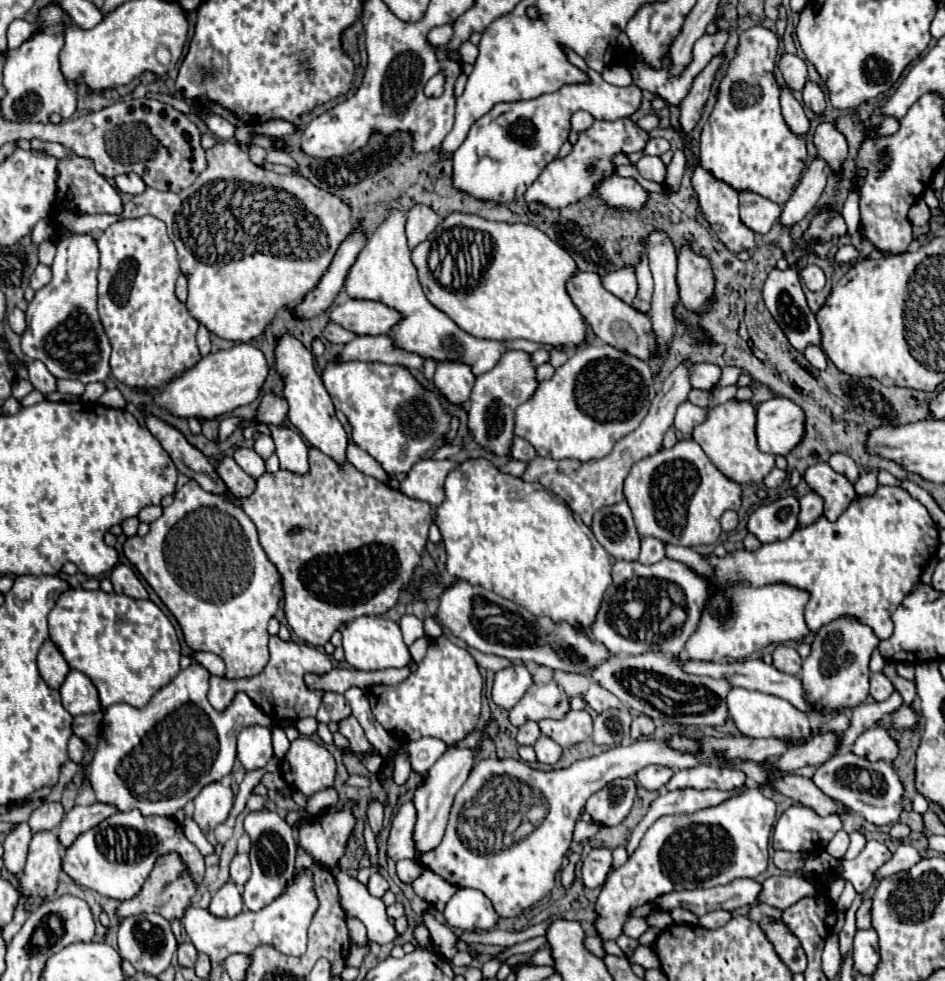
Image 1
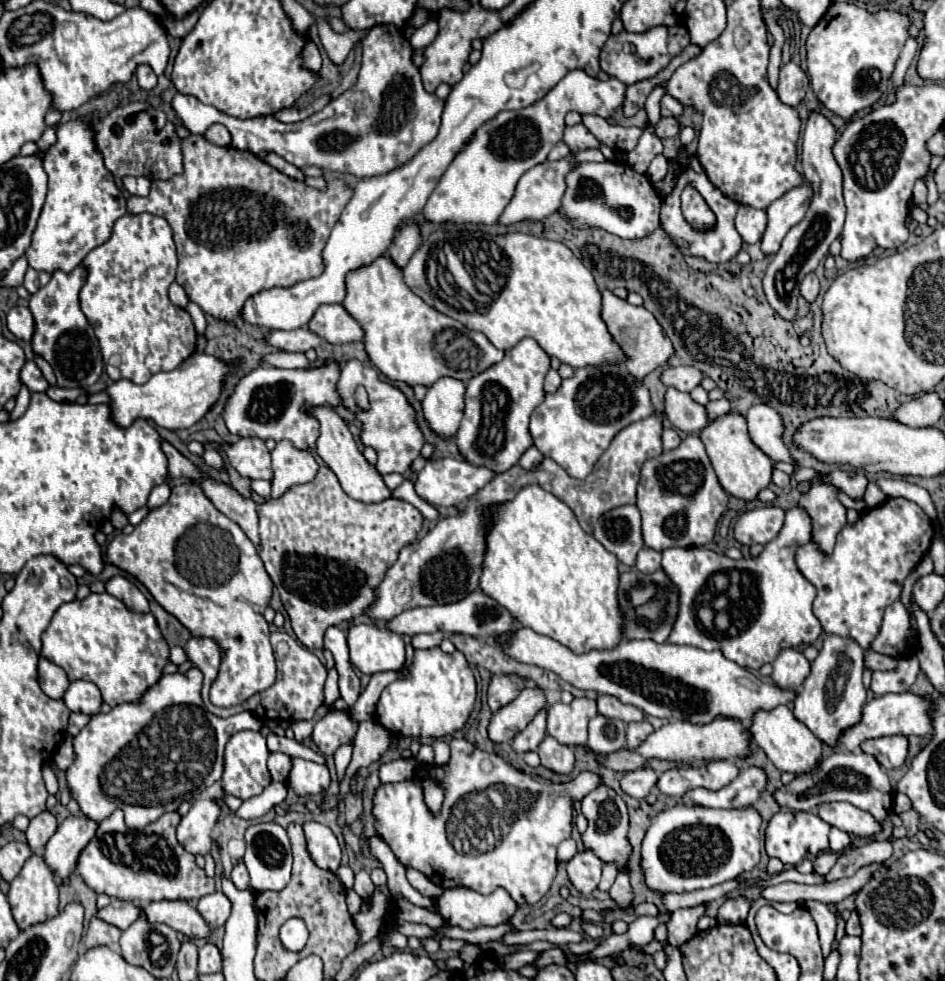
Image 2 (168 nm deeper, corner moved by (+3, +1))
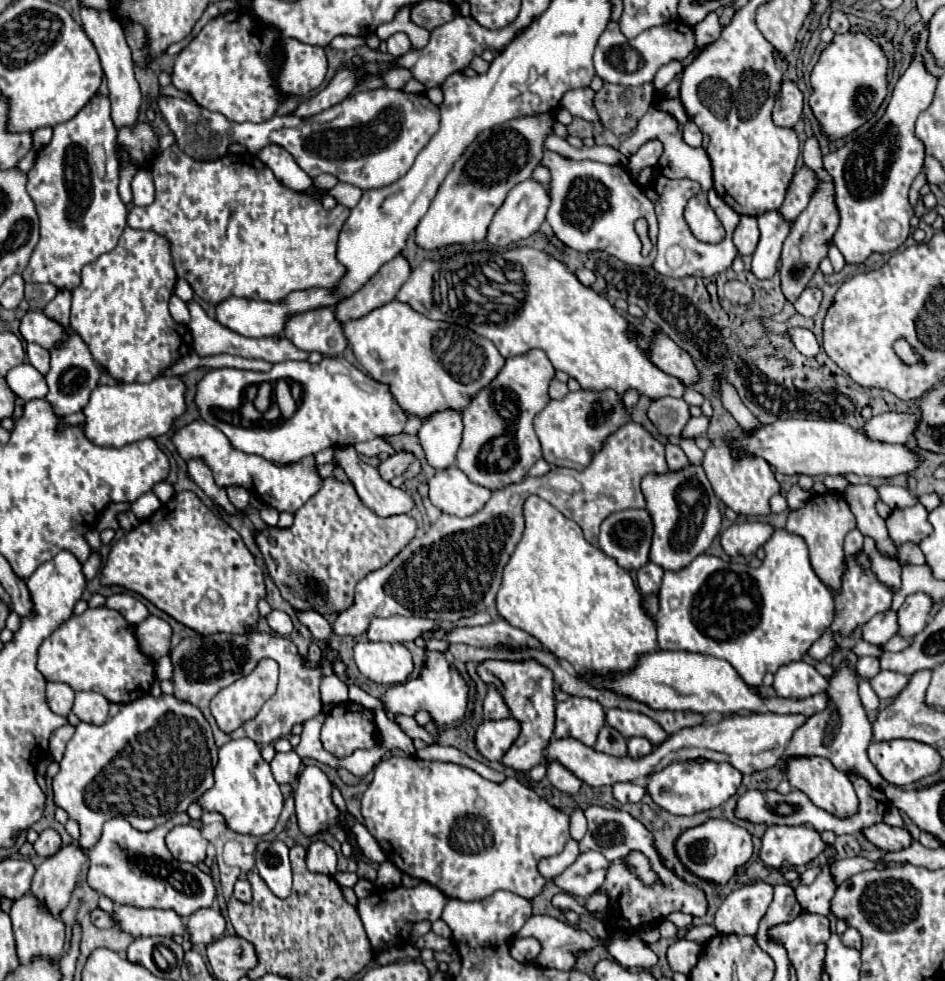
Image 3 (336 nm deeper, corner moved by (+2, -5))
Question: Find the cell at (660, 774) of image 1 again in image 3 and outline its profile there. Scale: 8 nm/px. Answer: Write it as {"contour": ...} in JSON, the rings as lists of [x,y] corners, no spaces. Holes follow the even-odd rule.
{"contour":[[[617,782],[613,786],[613,796],[621,802],[621,804],[627,804],[627,802],[639,802],[645,794],[645,788],[641,784],[635,784],[635,782]]]}

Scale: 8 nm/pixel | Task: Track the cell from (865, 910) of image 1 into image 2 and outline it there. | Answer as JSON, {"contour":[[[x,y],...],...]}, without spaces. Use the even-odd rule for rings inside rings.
{"contour":[[[852,910],[850,918],[846,920],[846,934],[850,934],[850,936],[860,936],[860,934],[862,934],[860,918],[858,918],[858,912],[856,912],[856,910]]]}

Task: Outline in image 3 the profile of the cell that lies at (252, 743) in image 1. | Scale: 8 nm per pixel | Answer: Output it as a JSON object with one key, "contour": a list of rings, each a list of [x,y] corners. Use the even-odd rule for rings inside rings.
{"contour":[[[231,740],[221,746],[213,776],[213,788],[199,798],[199,804],[205,812],[221,814],[225,824],[239,834],[263,836],[275,828],[283,810],[283,794],[271,774],[269,764],[261,758],[259,746],[253,740]]]}

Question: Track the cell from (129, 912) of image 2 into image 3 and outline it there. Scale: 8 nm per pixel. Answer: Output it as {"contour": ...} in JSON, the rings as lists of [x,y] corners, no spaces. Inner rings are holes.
{"contour":[[[95,908],[95,910],[91,912],[91,922],[93,922],[97,928],[113,928],[113,926],[115,926],[115,922],[111,920],[111,914],[107,914],[107,912],[99,910],[99,908]]]}

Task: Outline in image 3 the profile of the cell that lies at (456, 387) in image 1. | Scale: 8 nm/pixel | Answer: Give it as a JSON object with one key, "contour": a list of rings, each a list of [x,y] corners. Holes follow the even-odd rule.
{"contour":[[[437,412],[435,416],[423,420],[419,430],[419,442],[425,450],[427,464],[435,470],[445,470],[453,466],[455,452],[461,444],[463,422],[459,412]]]}

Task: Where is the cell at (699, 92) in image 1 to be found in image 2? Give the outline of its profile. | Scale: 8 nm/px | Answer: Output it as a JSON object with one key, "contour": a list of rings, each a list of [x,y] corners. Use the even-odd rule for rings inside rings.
{"contour":[[[660,120],[658,122],[658,126],[656,126],[656,134],[660,136],[660,138],[672,138],[672,136],[676,136],[680,132],[680,122],[678,120]]]}

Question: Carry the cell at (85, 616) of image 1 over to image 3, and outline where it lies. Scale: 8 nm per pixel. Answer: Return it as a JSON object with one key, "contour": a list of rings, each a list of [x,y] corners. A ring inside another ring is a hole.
{"contour":[[[87,608],[81,616],[71,616],[67,622],[63,622],[39,648],[39,660],[37,668],[43,674],[47,682],[63,682],[71,686],[75,692],[79,690],[95,690],[103,694],[109,702],[127,704],[137,700],[139,696],[145,696],[153,684],[153,662],[139,650],[133,626],[127,624],[127,620],[109,608]]]}

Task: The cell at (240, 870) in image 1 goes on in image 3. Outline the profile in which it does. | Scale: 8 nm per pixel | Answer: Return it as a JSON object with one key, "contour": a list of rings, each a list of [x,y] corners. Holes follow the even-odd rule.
{"contour":[[[239,878],[235,884],[235,894],[233,894],[239,902],[249,902],[251,900],[251,884],[245,878]]]}

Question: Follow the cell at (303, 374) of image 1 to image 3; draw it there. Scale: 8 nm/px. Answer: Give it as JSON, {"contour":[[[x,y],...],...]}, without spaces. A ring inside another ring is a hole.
{"contour":[[[353,446],[347,448],[337,448],[335,450],[335,462],[345,470],[349,480],[353,482],[359,498],[375,510],[377,516],[387,518],[395,514],[409,514],[411,508],[415,506],[413,498],[401,490],[393,488],[389,482],[385,482],[377,468],[365,464]]]}

